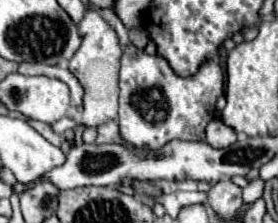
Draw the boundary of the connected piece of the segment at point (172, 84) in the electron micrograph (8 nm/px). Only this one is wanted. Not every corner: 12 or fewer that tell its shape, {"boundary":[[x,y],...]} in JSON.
{"boundary":[[127,45],[119,135],[141,149],[205,141],[225,75],[183,79]]}

